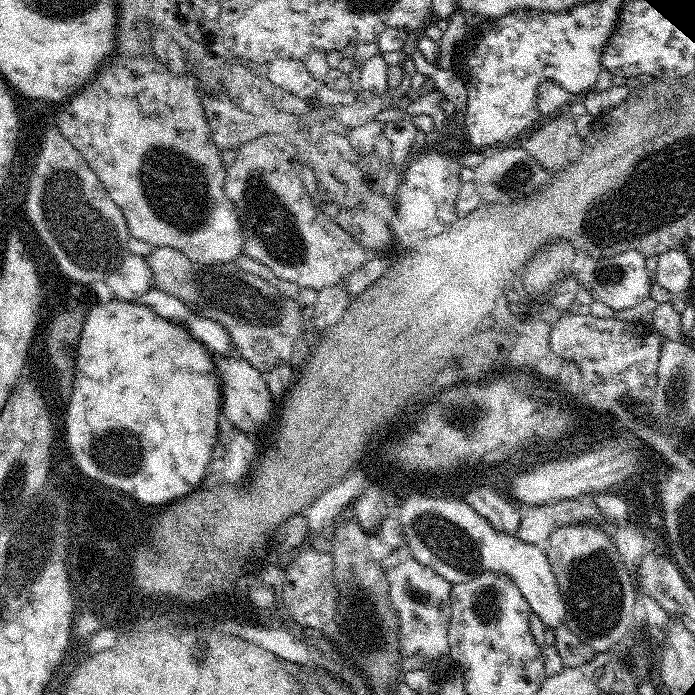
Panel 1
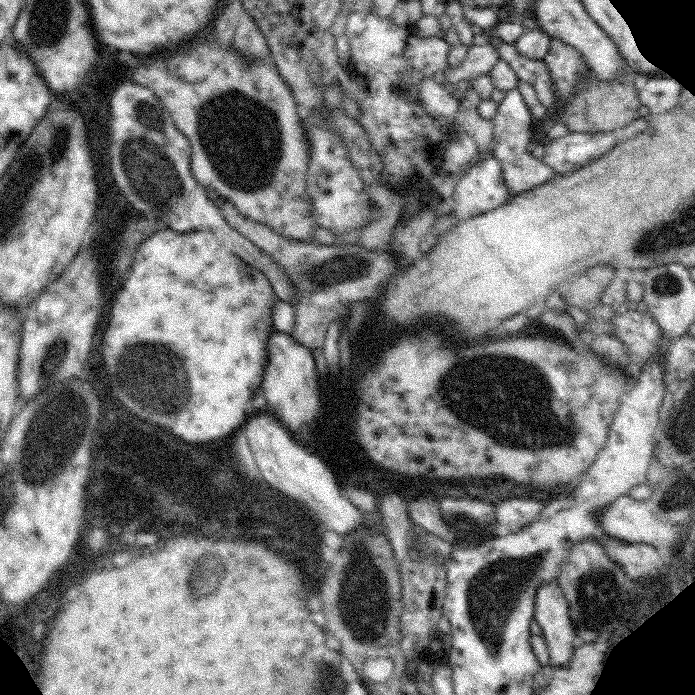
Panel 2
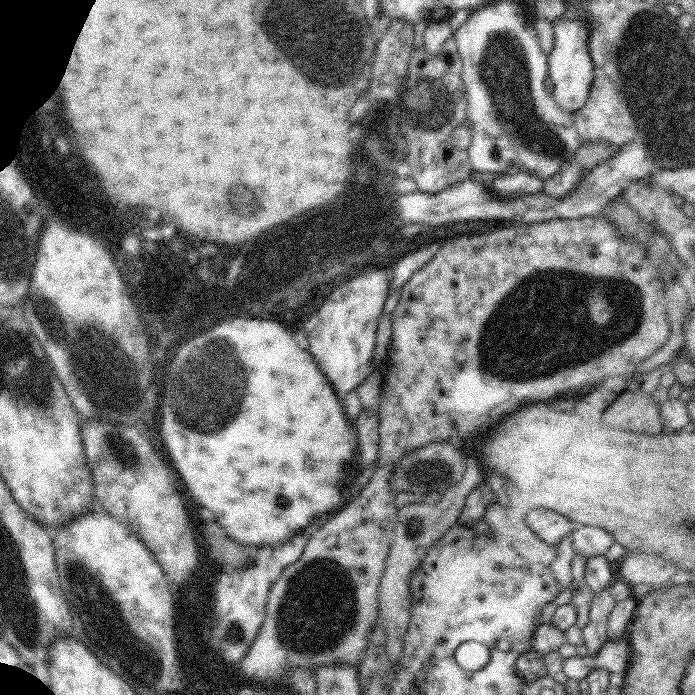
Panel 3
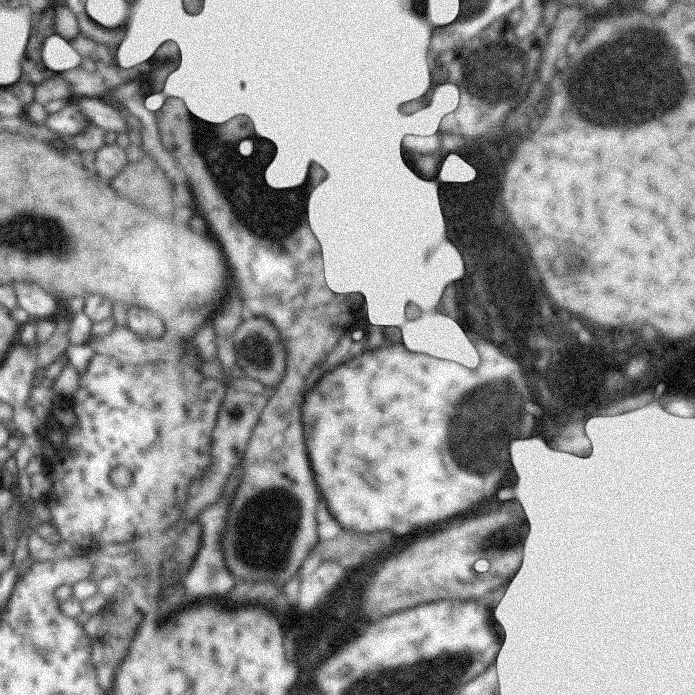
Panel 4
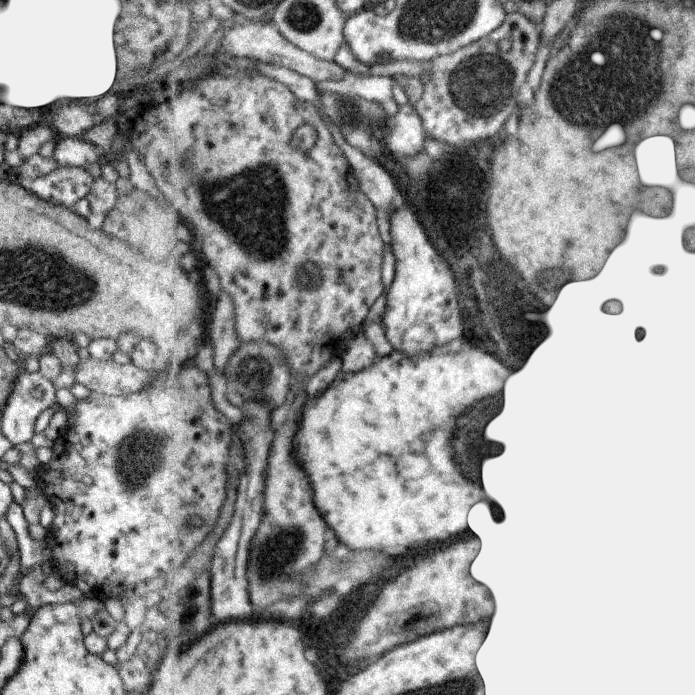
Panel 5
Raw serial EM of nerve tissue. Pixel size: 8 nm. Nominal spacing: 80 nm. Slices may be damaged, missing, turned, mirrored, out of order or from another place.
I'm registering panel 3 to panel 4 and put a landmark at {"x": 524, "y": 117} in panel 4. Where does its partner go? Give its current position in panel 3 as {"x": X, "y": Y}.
{"x": 378, "y": 121}

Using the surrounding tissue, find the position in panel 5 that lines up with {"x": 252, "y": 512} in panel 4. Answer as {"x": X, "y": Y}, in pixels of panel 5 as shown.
{"x": 268, "y": 543}

